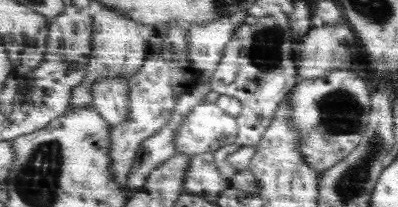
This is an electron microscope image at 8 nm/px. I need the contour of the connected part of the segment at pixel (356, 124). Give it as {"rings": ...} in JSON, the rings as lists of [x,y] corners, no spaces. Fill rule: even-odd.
{"rings":[[[340,68],[332,71],[332,74],[316,80],[300,79],[299,85],[293,89],[291,122],[299,130],[302,143],[306,143],[305,148],[302,149],[302,155],[306,156],[306,161],[312,164],[312,167],[318,170],[321,176],[342,160],[350,157],[350,154],[353,154],[364,142],[365,132],[368,130],[369,120],[373,113],[373,95],[370,88],[366,78],[362,78],[358,72]]]}

